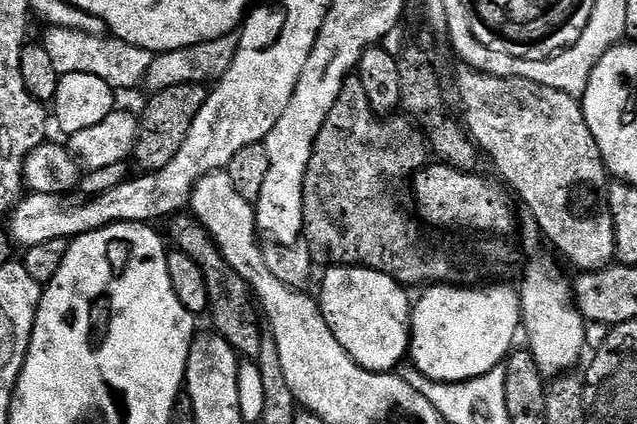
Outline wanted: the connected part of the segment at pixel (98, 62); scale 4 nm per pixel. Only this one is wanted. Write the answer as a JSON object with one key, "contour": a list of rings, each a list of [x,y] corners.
{"contour":[[[51,26],[47,31],[45,37],[42,37],[42,44],[60,77],[68,73],[90,73],[100,77],[113,90],[132,89],[145,82],[147,72],[154,61],[155,52],[132,46],[117,37],[107,42],[85,30]]]}

